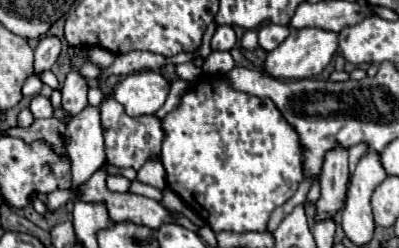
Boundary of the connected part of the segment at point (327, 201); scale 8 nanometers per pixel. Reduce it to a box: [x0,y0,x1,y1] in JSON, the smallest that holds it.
[315,147,349,221]

